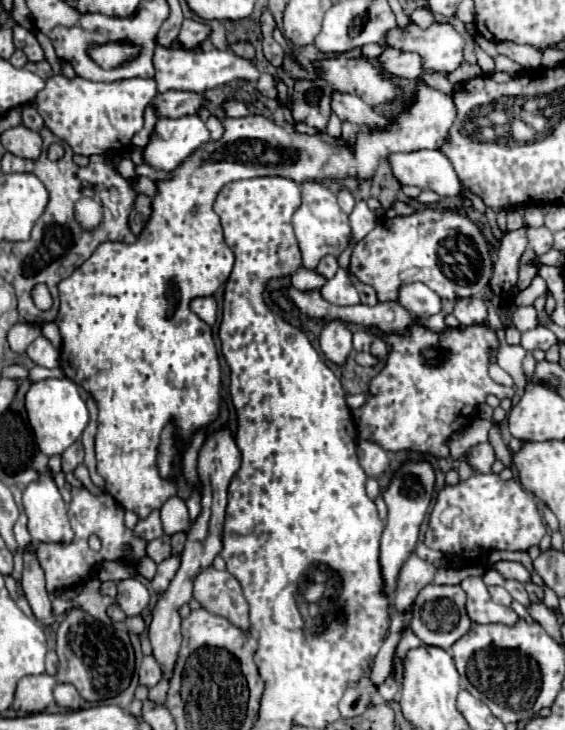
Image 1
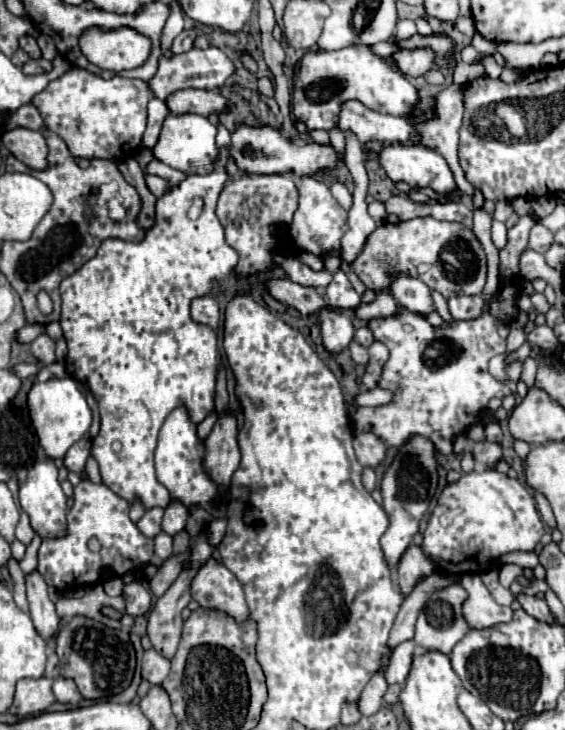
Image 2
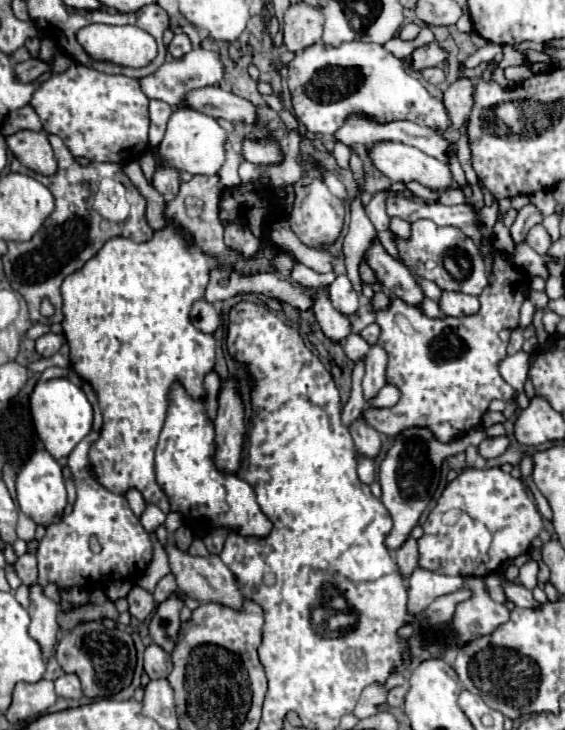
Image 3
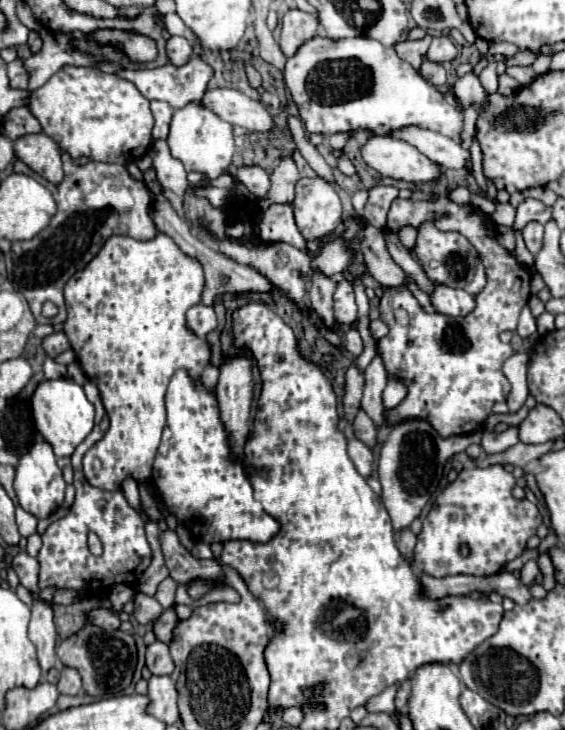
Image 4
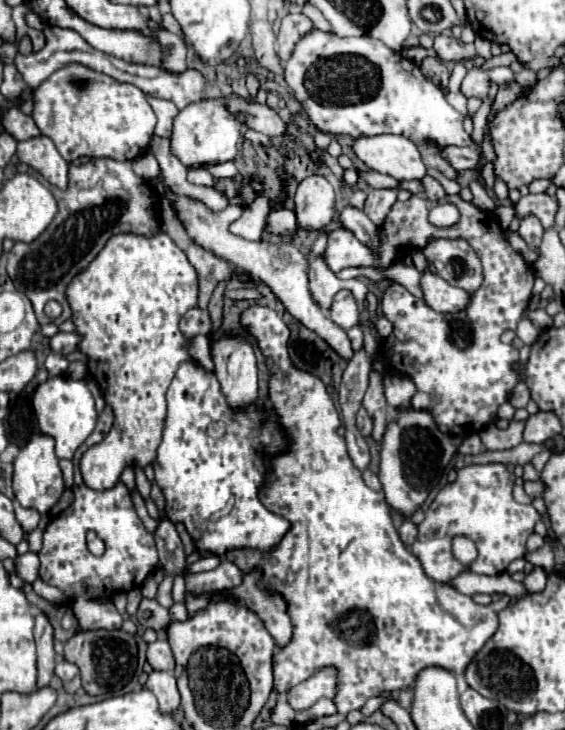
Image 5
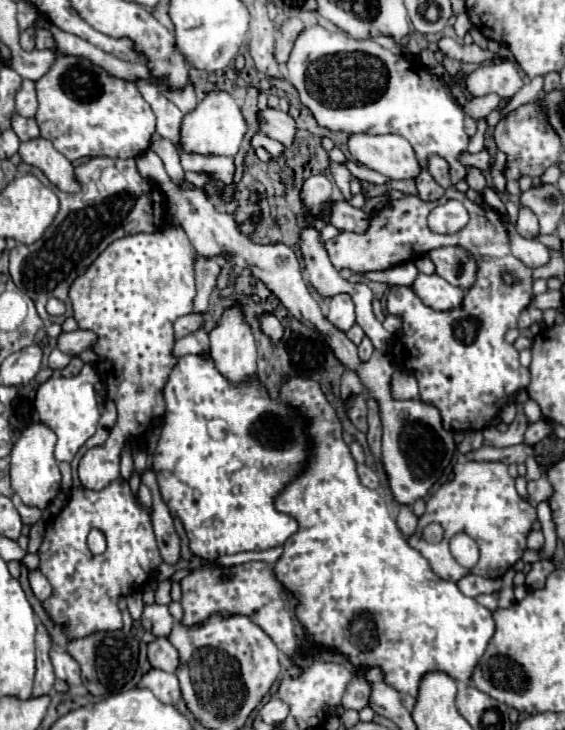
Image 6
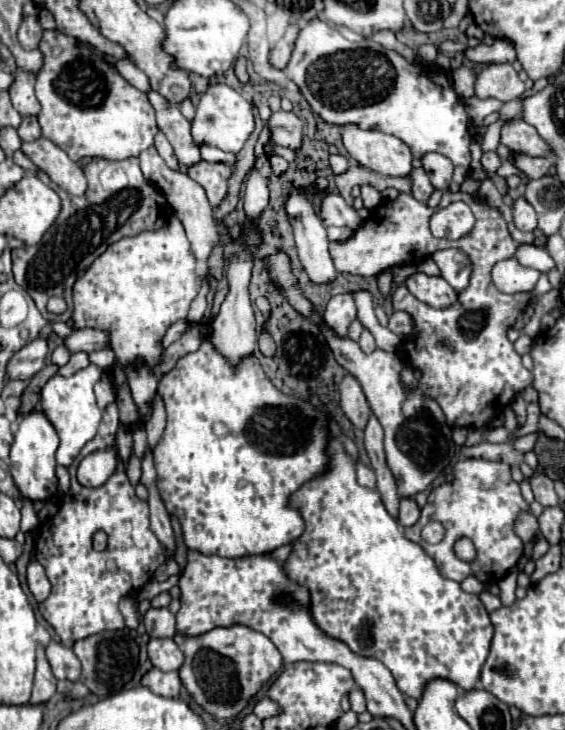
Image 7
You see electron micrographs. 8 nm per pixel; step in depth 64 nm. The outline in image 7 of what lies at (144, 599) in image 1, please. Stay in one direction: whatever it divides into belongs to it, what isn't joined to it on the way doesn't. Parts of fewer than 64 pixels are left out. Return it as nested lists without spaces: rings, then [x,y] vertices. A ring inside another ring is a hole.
[[[150,608],[144,614],[144,626],[150,638],[172,638],[176,634],[176,616],[168,608]]]

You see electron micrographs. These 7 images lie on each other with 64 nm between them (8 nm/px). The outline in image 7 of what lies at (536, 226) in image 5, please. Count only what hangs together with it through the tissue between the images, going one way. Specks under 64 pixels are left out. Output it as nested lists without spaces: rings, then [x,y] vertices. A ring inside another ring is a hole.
[[[518,198],[514,202],[512,214],[514,214],[514,224],[518,230],[522,230],[522,232],[534,232],[536,230],[536,222],[538,222],[536,212],[524,198]]]

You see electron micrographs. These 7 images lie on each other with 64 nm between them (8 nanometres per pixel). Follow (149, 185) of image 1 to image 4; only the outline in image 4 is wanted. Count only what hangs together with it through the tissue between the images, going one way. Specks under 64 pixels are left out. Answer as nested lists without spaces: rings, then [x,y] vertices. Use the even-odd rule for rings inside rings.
[[[166,140],[152,142],[152,146],[148,148],[148,156],[152,158],[156,178],[158,178],[160,186],[162,186],[162,194],[170,200],[174,210],[178,214],[182,214],[182,200],[184,200],[182,196],[184,196],[184,192],[188,188],[184,166],[176,158],[170,156]]]

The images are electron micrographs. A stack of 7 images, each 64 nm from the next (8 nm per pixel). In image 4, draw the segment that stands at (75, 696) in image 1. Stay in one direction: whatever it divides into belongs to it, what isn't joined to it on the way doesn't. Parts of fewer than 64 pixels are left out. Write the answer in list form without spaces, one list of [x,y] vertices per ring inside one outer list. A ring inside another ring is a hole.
[[[64,668],[62,676],[58,680],[58,692],[60,694],[68,694],[68,696],[76,696],[82,690],[82,682],[80,682],[80,674],[74,668]]]

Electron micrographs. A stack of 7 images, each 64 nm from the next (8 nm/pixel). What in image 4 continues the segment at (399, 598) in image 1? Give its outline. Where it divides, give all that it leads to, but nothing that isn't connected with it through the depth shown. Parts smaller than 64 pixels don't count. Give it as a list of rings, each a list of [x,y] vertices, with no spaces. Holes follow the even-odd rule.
[[[402,530],[398,534],[398,550],[402,552],[402,556],[406,556],[406,560],[412,562],[412,554],[414,554],[414,544],[416,544],[416,536],[410,530]]]

